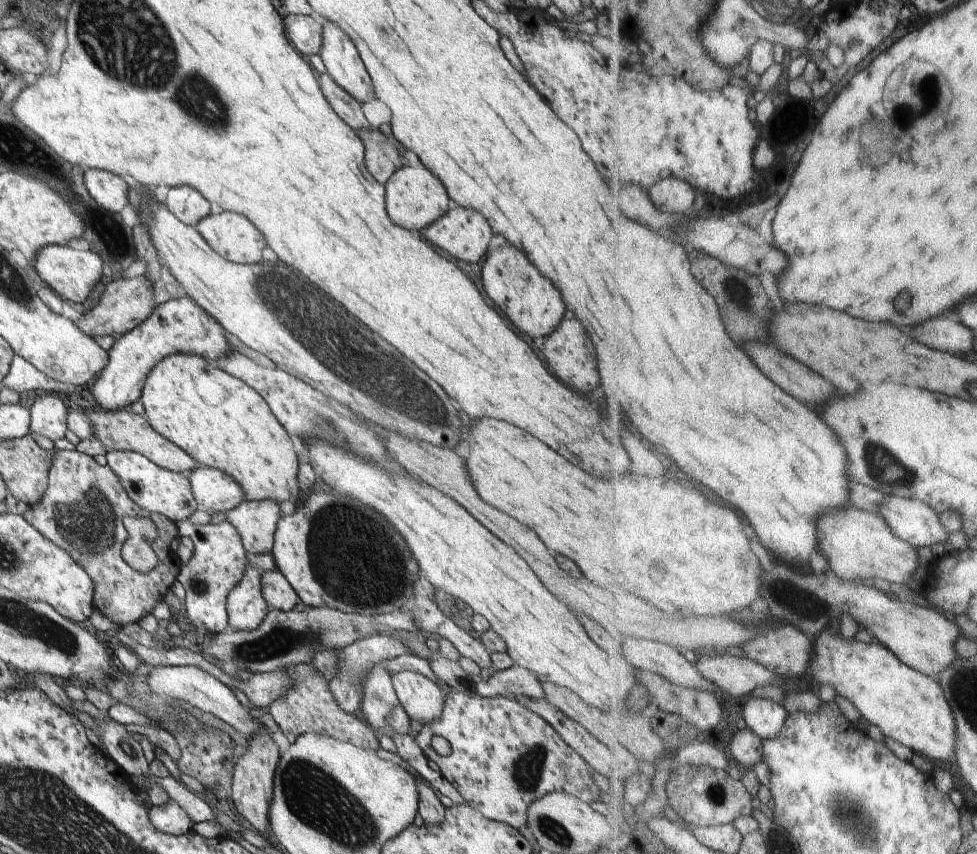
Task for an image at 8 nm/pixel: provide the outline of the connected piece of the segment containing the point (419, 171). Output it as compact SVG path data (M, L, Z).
M424 166L400 167L385 184L385 205L394 224L422 232L452 208L444 185Z

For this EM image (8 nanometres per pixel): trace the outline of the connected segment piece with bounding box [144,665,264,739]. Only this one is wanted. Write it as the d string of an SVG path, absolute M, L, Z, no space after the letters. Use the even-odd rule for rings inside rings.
M190 665L153 666L151 674L146 675L144 680L154 693L165 695L170 700L185 700L192 706L199 707L202 713L210 712L210 714L214 714L220 720L224 720L224 722L233 726L247 739L264 727L260 722L252 718L249 712L246 712L243 704L236 699L233 690L228 685L225 685L213 674L201 668Z

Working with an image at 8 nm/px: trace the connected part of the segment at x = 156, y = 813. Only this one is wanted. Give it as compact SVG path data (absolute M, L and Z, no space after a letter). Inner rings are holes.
M172 799L163 805L152 805L149 817L155 829L169 835L183 835L192 830L195 824L189 814Z

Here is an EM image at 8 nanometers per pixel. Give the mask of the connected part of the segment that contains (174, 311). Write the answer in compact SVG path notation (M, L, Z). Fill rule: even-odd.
M188 296L156 305L152 314L136 328L118 336L109 350L108 364L101 370L92 394L97 406L107 411L132 407L142 394L149 372L163 358L177 354L194 354L206 360L219 360L231 350L221 324Z

